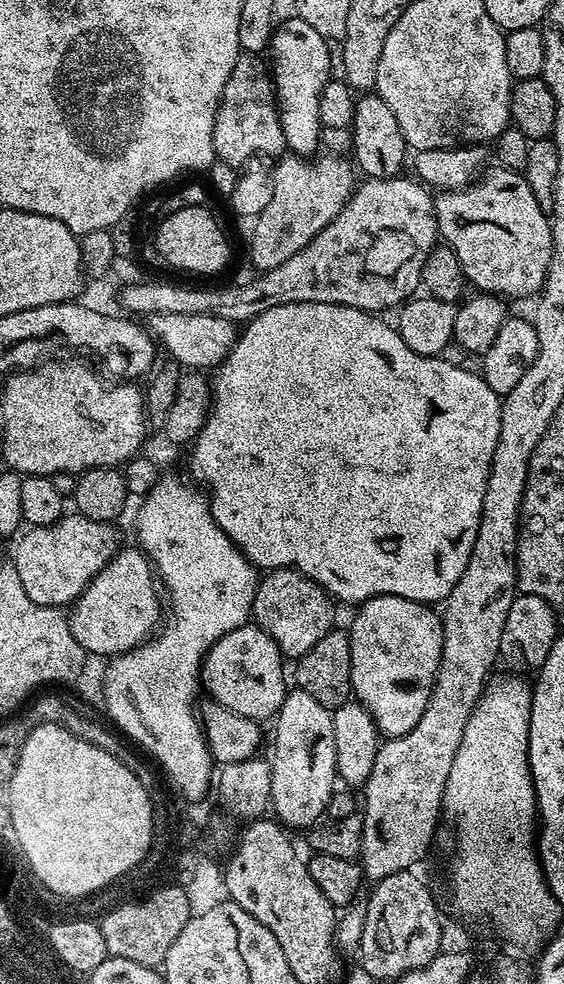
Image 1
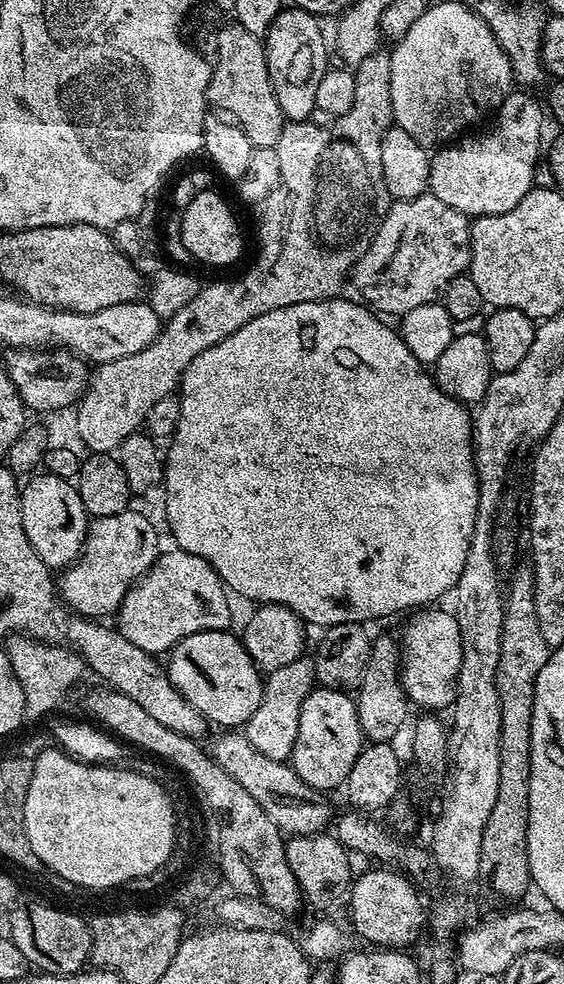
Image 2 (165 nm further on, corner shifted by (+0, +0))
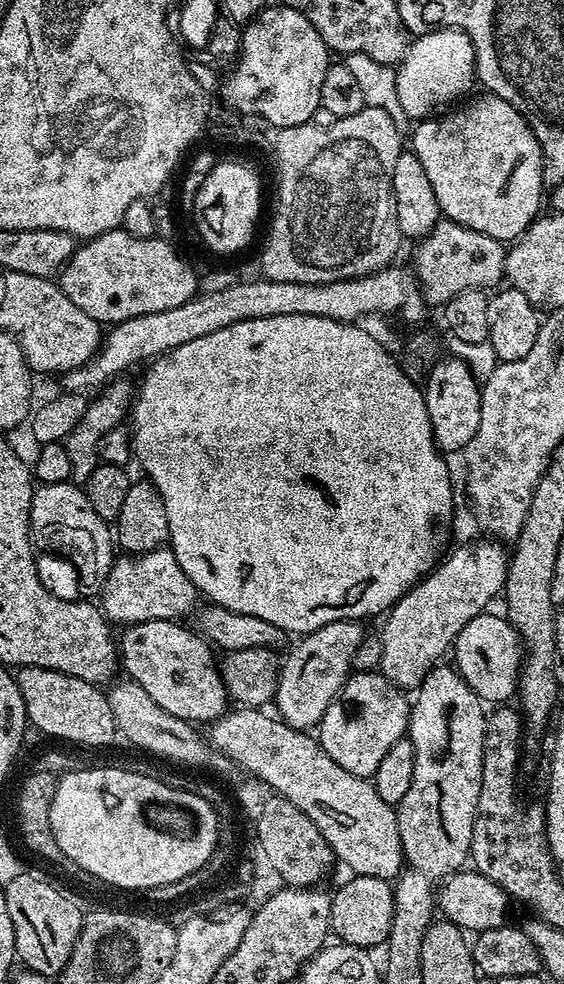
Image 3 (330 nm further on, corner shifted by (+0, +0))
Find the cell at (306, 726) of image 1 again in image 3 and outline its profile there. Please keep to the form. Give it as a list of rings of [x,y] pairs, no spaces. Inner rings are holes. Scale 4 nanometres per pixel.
[[[353,671],[340,693],[326,706],[318,725],[318,739],[322,750],[350,774],[371,778],[378,770],[378,762],[386,758],[394,742],[405,739],[408,730],[410,700],[405,689],[387,680],[383,672]]]

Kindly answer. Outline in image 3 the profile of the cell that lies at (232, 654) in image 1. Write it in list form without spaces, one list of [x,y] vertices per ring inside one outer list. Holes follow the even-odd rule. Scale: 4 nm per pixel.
[[[174,620],[127,625],[118,636],[119,663],[128,671],[127,679],[138,681],[166,714],[189,722],[219,720],[229,711],[230,697],[220,677],[217,653],[199,631],[182,625]]]

